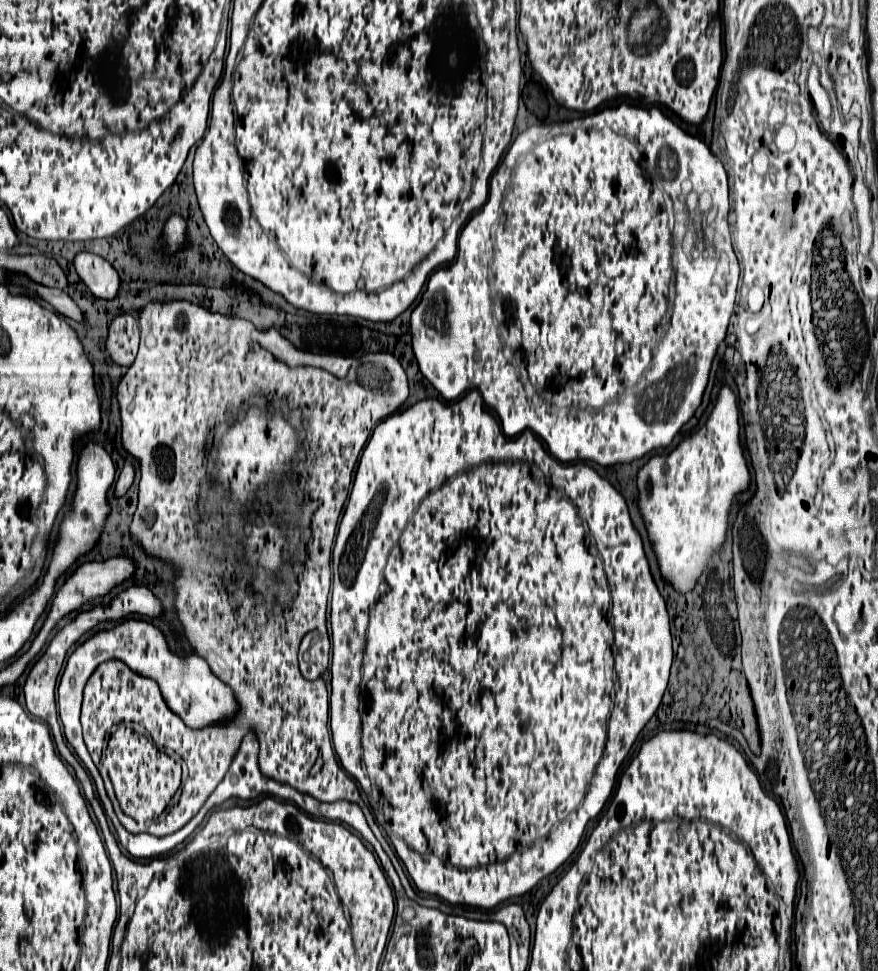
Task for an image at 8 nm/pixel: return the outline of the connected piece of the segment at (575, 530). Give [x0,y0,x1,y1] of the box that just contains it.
[331,392,673,909]

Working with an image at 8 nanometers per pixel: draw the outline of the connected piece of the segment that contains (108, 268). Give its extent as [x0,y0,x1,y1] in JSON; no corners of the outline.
[73,252,119,298]

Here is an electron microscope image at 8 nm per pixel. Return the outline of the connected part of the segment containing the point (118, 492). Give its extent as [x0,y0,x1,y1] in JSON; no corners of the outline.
[115,464,135,498]

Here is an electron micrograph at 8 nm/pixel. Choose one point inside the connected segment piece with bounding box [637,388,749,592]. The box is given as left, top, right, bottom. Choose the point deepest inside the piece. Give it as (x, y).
(685, 508)

